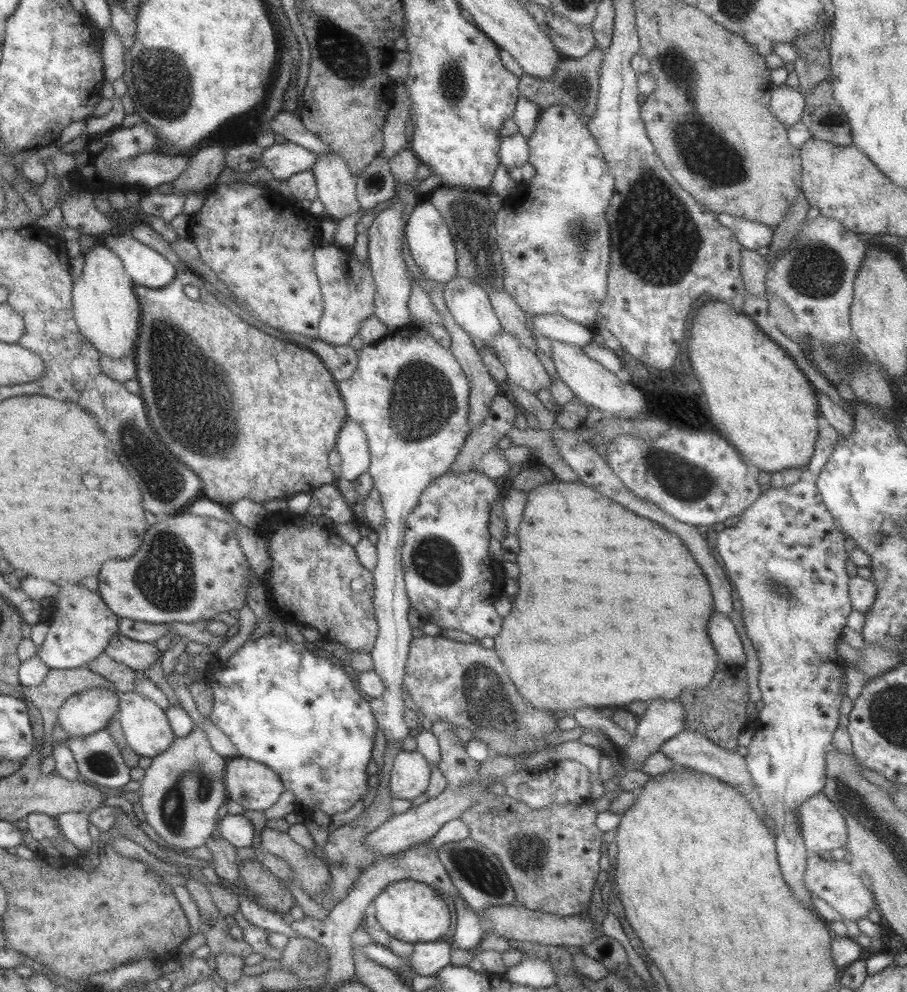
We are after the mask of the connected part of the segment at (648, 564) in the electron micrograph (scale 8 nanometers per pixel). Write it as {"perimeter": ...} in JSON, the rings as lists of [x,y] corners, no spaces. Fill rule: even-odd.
{"perimeter":[[[579,480],[544,482],[525,493],[526,501],[522,510],[522,519],[517,528],[519,552],[521,552],[517,554],[517,564],[521,566],[519,568],[521,586],[513,600],[511,612],[502,618],[500,632],[488,642],[493,646],[493,651],[505,662],[507,674],[511,682],[515,684],[515,690],[519,691],[519,695],[525,699],[525,703],[533,705],[536,709],[550,711],[569,711],[586,706],[622,708],[635,700],[646,703],[651,700],[669,700],[669,698],[678,697],[683,688],[690,691],[707,686],[715,672],[718,656],[707,636],[707,620],[713,614],[713,600],[711,600],[711,590],[703,572],[693,562],[693,556],[683,546],[683,542],[677,536],[663,530],[659,524],[653,524],[651,520],[645,520],[641,516],[633,516],[633,512],[621,508],[619,504],[601,496],[599,492],[595,492],[593,488]]]}

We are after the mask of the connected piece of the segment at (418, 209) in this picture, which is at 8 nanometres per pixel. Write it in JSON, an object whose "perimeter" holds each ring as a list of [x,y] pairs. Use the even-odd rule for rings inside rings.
{"perimeter":[[[423,200],[413,206],[403,231],[402,235],[406,238],[411,257],[421,270],[423,277],[435,283],[445,284],[458,275],[453,239],[449,235],[449,229],[443,217],[428,200]]]}

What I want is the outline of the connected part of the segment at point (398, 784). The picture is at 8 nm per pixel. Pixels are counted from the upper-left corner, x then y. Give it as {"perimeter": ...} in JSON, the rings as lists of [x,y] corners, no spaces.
{"perimeter":[[[400,751],[388,775],[389,796],[411,801],[423,794],[428,788],[431,770],[431,764],[419,752]]]}

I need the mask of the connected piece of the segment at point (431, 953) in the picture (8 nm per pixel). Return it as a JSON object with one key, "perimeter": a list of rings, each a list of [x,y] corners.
{"perimeter":[[[446,936],[433,942],[414,943],[413,953],[406,957],[409,968],[421,976],[433,976],[449,965],[451,939]]]}

